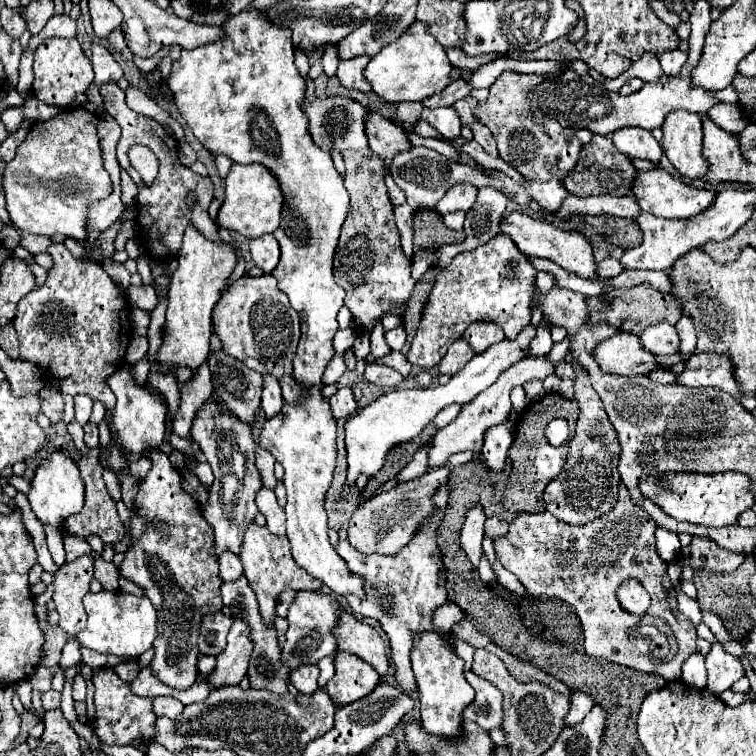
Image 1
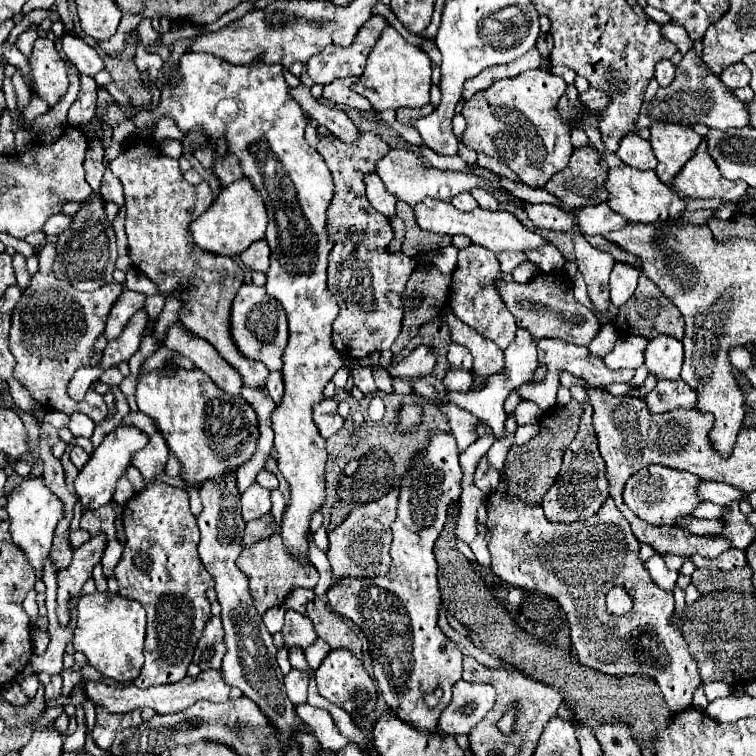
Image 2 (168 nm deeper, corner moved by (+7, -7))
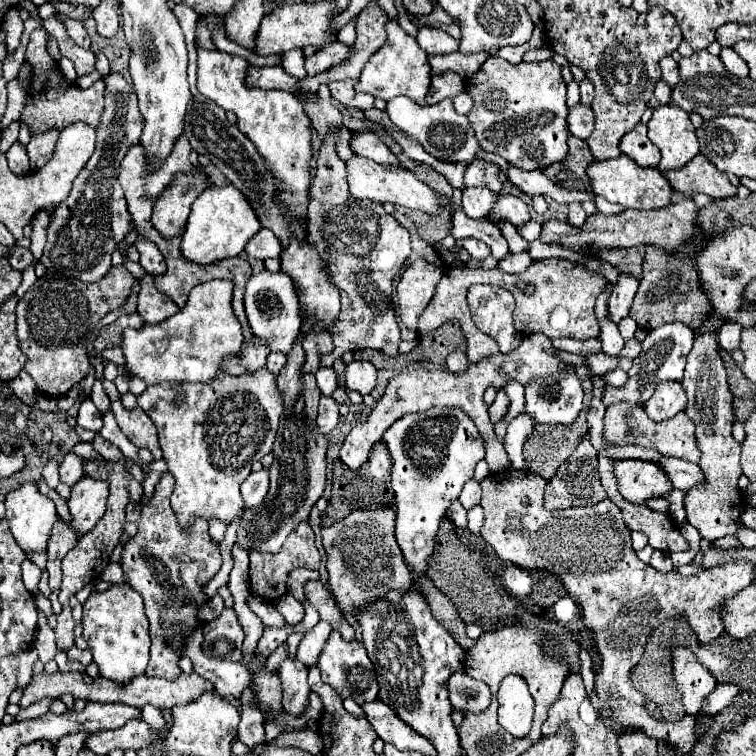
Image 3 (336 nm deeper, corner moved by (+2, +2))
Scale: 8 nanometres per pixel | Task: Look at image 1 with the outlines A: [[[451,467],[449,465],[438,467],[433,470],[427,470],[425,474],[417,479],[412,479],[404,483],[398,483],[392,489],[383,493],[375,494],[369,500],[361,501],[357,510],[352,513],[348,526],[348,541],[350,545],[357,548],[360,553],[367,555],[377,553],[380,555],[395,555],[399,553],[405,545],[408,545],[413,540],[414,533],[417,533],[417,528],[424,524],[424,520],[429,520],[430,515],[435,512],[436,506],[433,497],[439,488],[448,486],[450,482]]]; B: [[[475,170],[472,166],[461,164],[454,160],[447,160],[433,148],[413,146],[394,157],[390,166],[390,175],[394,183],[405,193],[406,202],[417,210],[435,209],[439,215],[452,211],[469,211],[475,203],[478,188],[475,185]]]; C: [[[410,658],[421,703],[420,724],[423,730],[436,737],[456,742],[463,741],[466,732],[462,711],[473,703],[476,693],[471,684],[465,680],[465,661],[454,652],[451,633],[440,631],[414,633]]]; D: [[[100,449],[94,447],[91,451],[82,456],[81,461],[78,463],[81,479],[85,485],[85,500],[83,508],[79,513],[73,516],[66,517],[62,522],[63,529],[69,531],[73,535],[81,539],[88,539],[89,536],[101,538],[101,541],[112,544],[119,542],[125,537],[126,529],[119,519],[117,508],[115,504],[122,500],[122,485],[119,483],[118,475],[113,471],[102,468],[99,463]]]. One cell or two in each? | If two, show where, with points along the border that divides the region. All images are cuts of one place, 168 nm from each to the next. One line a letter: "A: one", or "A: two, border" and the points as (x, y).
A: one
B: two, border (471, 184), (465, 181), (455, 183), (447, 190), (434, 208)
C: one
D: two, border (104, 469), (101, 474), (102, 480), (108, 494), (116, 502)

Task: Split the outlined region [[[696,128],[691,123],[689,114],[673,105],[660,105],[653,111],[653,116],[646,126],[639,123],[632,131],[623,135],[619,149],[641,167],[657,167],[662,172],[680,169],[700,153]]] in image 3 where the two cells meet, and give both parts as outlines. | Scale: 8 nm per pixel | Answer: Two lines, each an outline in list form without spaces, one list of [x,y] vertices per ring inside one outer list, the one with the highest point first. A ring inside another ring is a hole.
[[[660,105],[646,125],[653,145],[659,148],[661,159],[657,169],[672,171],[680,169],[700,153],[696,128],[689,114],[673,105]]]
[[[641,122],[623,135],[619,149],[621,154],[627,155],[645,168],[657,167],[661,159],[659,148],[650,141],[648,128]]]

